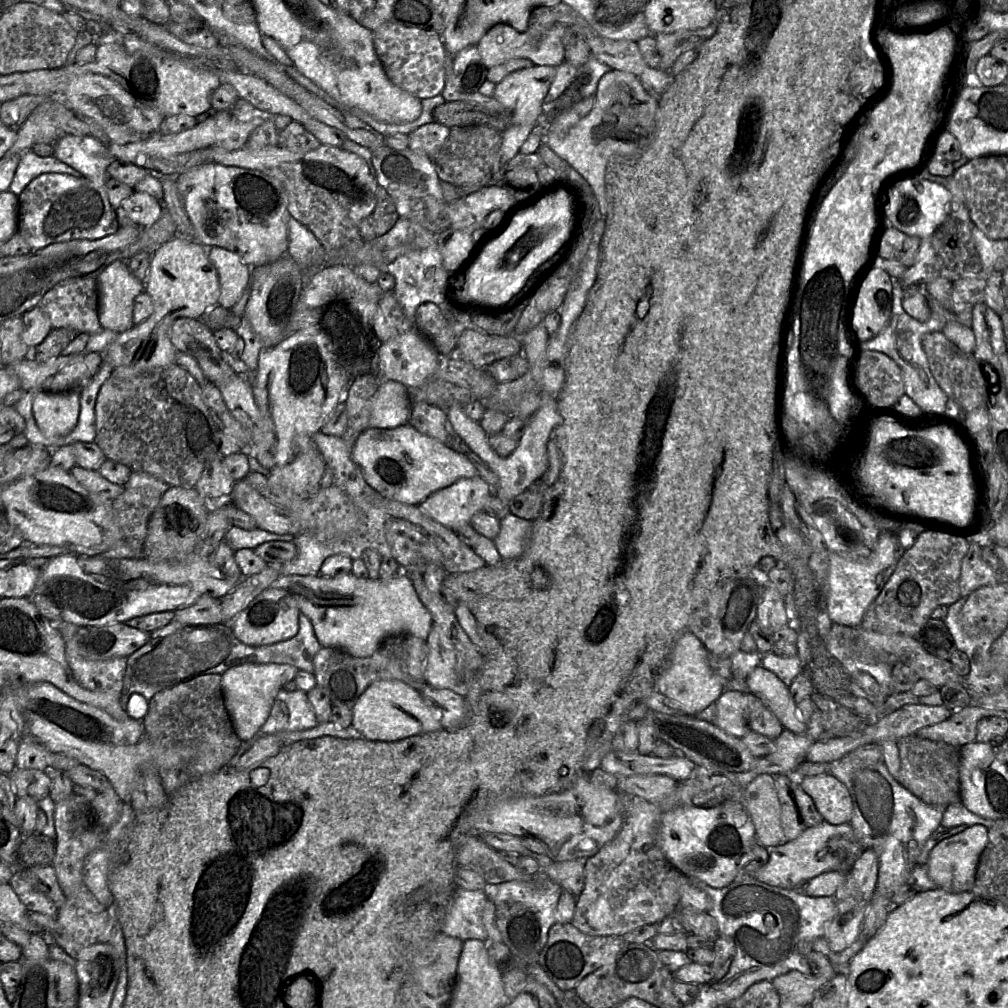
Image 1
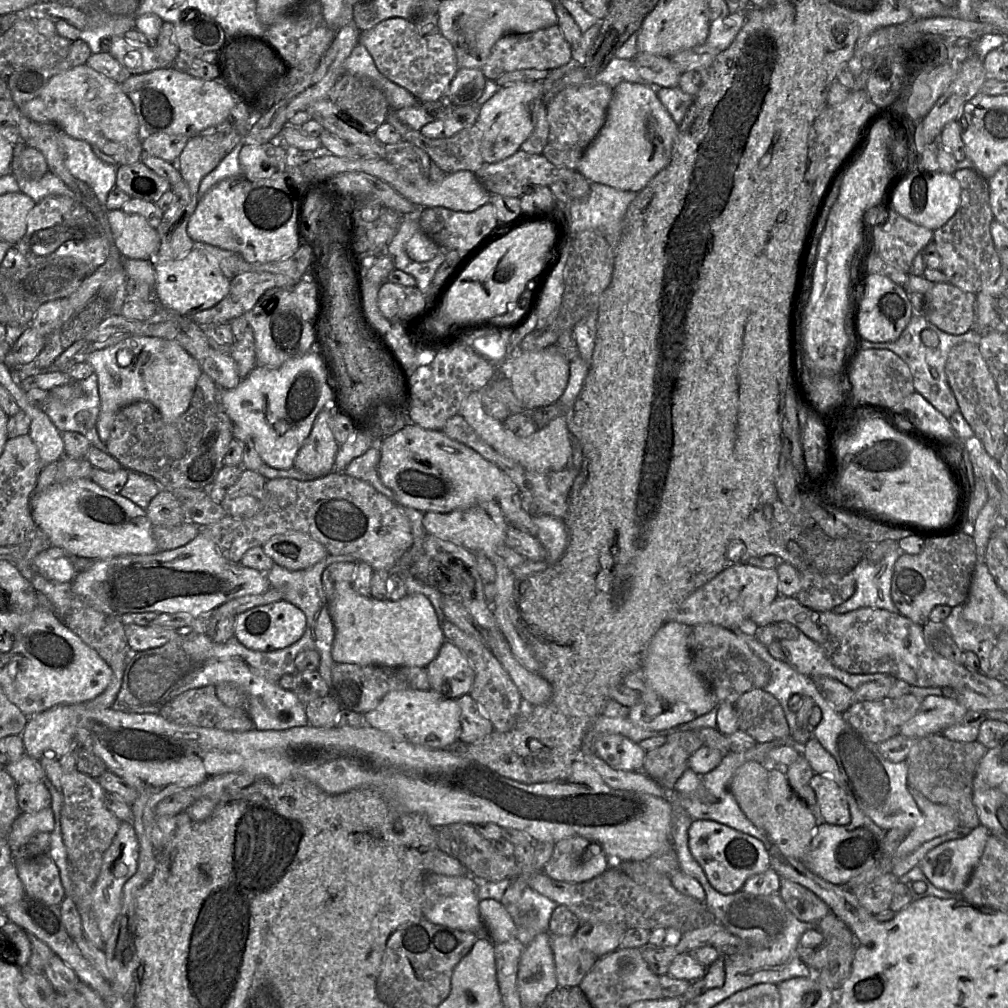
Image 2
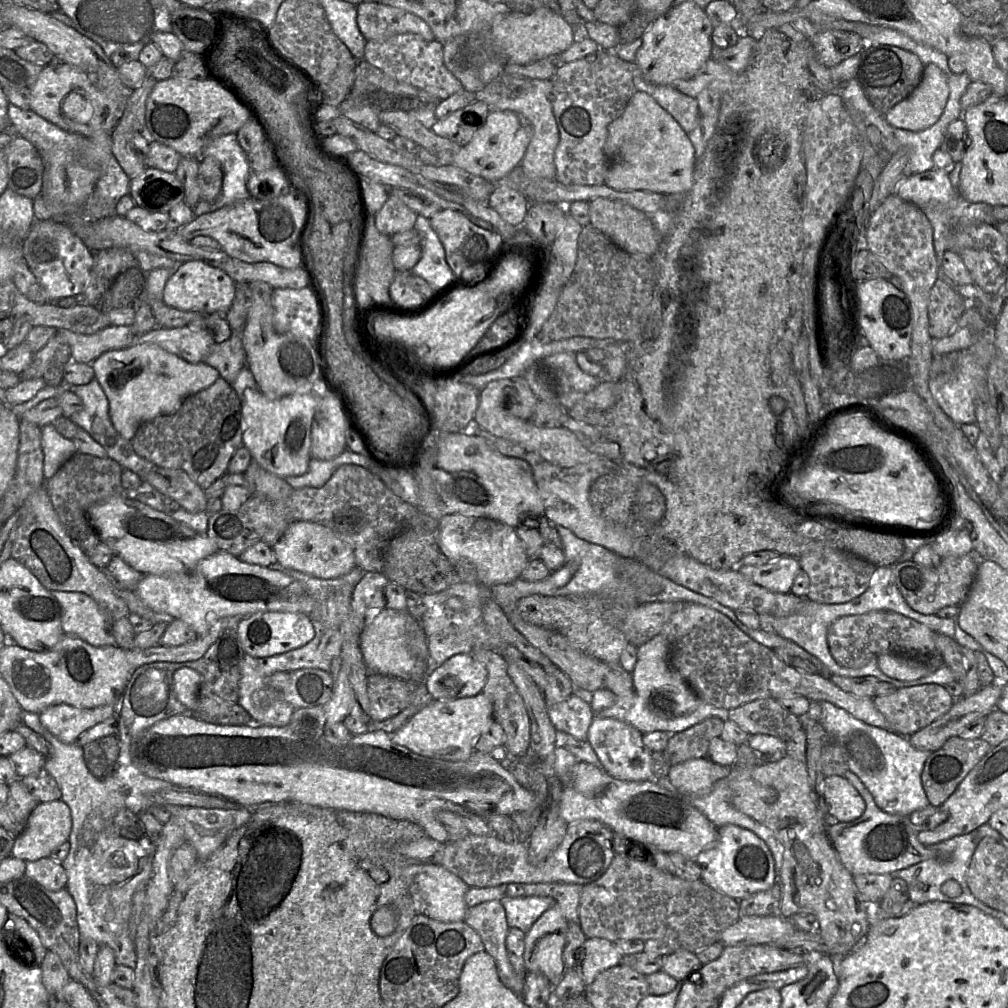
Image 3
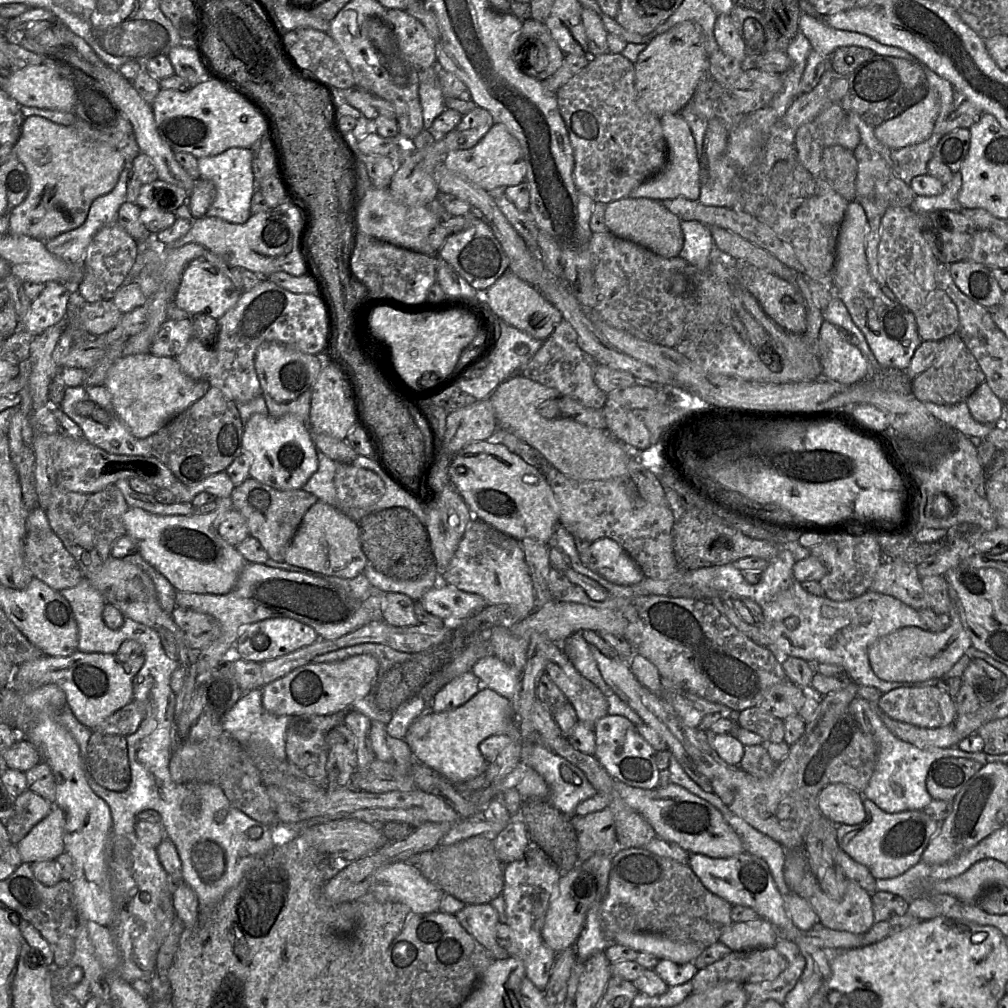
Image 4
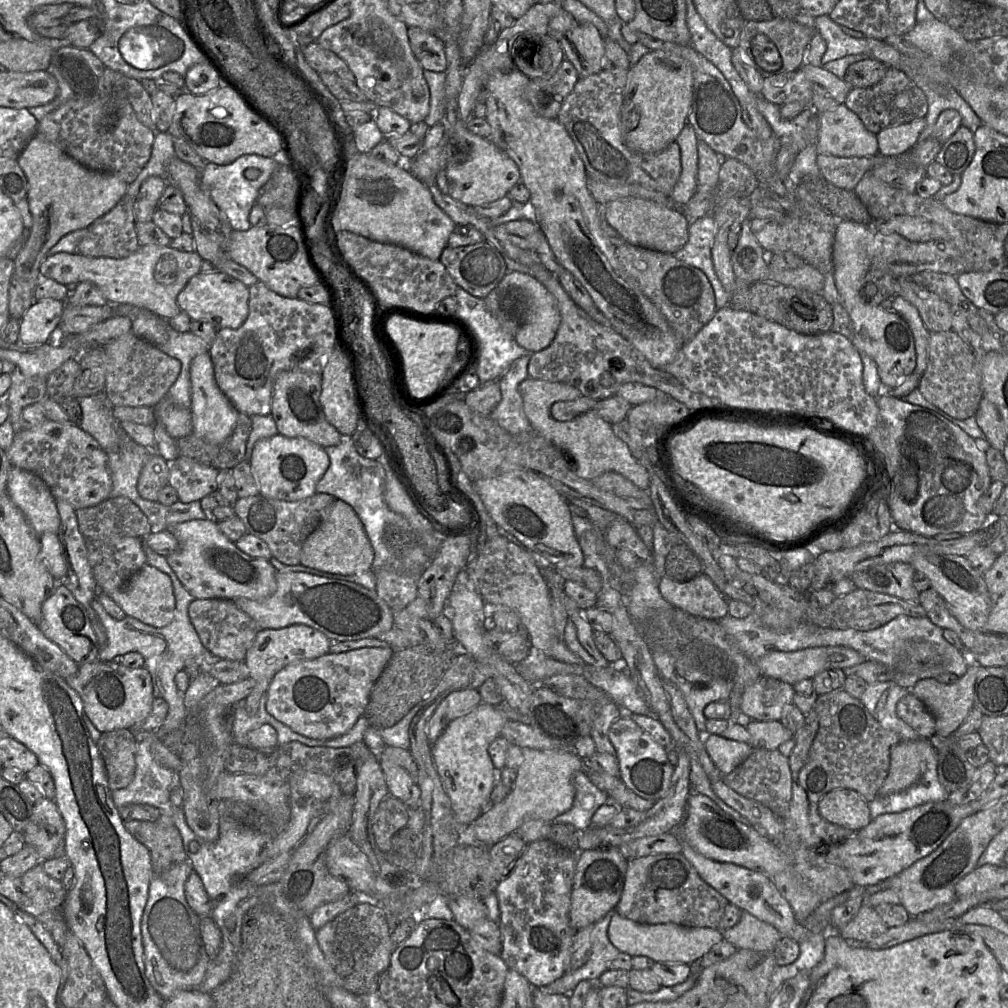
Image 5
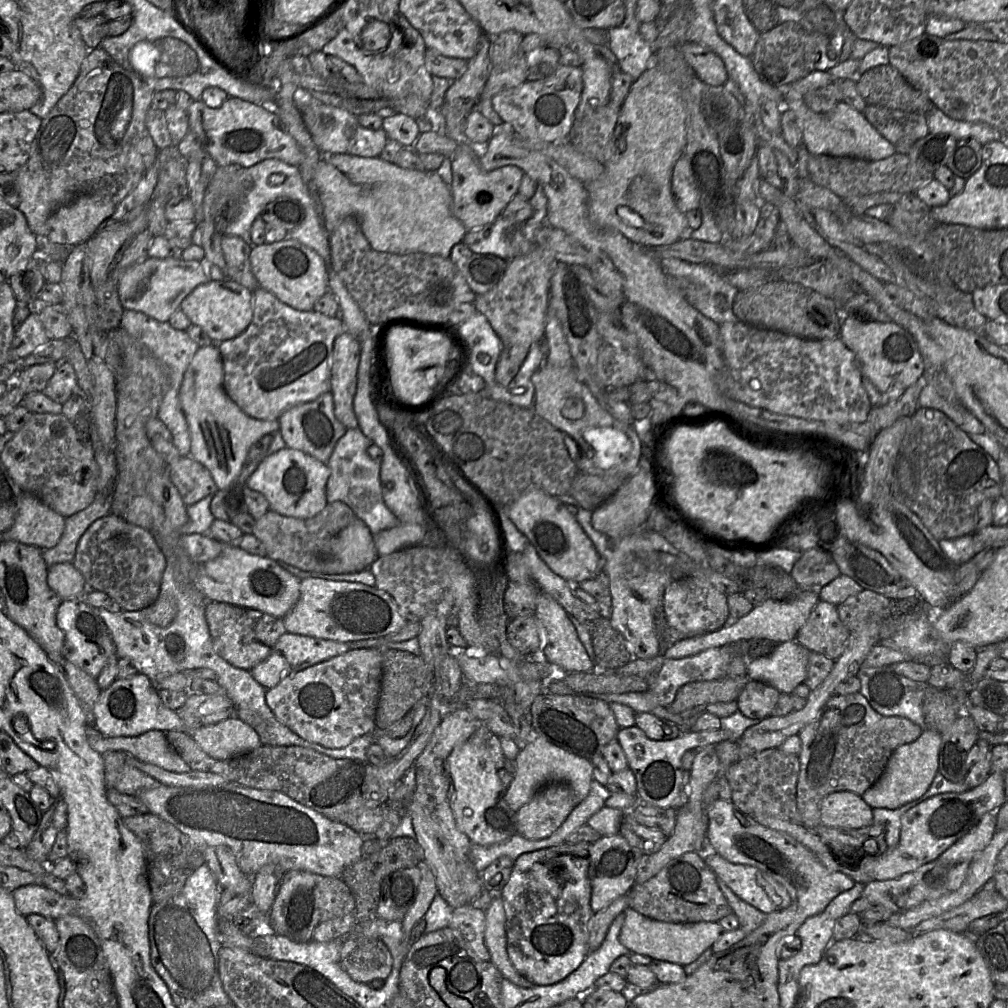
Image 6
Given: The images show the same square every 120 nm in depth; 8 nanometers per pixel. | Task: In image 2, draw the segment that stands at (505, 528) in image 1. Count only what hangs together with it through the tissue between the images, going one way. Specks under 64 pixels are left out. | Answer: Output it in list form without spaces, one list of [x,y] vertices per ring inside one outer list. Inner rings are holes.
[[[532,516],[537,527],[535,537],[545,548],[545,561],[552,565],[564,554],[569,542],[569,532],[563,519],[550,516]]]

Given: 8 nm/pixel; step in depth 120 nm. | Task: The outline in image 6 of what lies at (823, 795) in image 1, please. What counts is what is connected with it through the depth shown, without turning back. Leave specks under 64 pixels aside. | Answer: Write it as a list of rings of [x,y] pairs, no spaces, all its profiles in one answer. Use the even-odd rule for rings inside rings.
[[[849,791],[827,795],[819,812],[822,824],[831,828],[854,830],[873,824],[872,808],[861,796]]]

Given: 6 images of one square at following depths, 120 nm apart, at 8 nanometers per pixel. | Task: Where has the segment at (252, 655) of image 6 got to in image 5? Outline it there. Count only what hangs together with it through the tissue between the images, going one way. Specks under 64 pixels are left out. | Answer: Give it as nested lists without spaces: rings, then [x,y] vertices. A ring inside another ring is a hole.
[[[194,599],[188,608],[190,621],[203,646],[214,656],[232,661],[244,661],[260,628],[233,601],[225,599]]]

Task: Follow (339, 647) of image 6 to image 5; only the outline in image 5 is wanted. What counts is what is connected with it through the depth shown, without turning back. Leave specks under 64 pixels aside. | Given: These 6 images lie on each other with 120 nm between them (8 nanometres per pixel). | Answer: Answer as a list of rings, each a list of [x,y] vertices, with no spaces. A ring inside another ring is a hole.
[[[302,624],[280,629],[260,629],[244,659],[249,669],[249,677],[256,681],[252,692],[267,693],[272,679],[283,668],[300,660],[312,660],[328,654],[331,644],[323,633]]]

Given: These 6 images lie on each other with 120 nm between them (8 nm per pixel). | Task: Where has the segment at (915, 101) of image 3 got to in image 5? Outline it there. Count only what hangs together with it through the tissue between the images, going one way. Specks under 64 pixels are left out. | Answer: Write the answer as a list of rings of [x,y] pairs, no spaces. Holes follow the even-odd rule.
[[[918,118],[880,131],[876,134],[879,153],[884,156],[905,154],[916,145],[925,126],[926,118]]]

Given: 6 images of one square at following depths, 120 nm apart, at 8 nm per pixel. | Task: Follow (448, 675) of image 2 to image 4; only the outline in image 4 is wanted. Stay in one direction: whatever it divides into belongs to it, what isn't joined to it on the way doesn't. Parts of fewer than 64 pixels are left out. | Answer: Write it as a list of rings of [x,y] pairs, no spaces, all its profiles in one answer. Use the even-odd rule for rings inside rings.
[[[473,671],[465,672],[442,687],[433,697],[431,710],[453,710],[471,699],[483,686]]]

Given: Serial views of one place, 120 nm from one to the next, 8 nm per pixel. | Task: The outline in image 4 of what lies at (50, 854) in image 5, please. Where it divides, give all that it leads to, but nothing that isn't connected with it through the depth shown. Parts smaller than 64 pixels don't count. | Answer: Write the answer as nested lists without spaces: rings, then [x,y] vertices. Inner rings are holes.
[[[27,789],[15,801],[15,813],[4,821],[12,844],[19,843],[51,811],[53,804]]]

